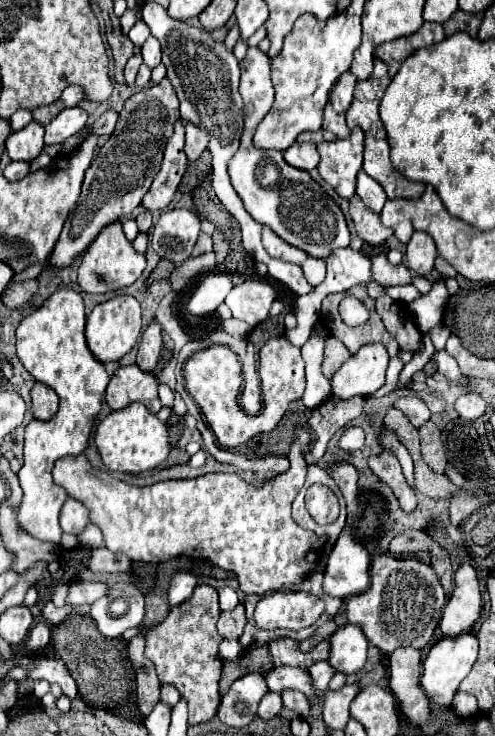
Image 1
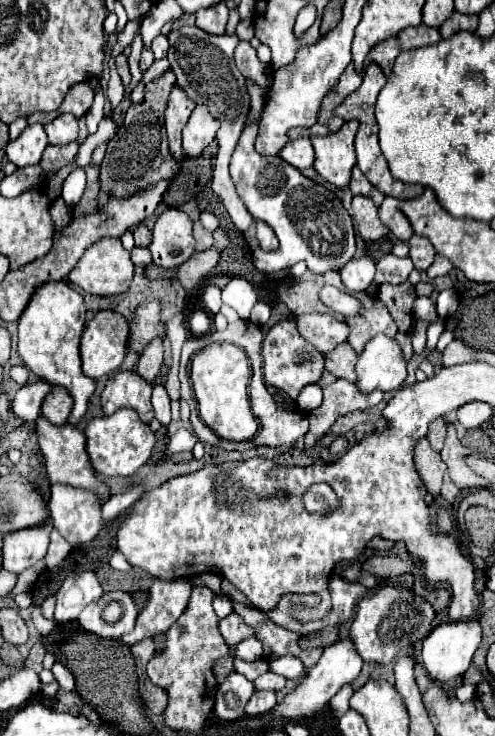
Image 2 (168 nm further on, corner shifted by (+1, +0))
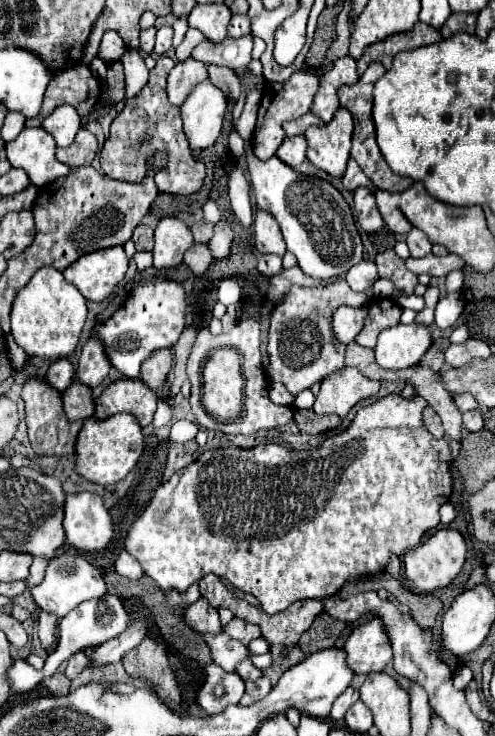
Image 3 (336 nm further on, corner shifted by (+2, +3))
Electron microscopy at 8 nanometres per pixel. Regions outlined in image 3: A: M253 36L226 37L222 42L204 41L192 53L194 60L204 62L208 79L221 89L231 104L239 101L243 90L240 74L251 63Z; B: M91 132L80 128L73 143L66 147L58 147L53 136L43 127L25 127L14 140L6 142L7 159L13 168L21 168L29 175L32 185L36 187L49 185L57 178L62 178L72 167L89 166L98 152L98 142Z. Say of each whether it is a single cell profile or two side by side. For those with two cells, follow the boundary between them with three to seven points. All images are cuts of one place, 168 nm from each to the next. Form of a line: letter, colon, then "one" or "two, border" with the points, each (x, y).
A: two, border (205, 63), (210, 62), (231, 67), (239, 74)
B: two, border (57, 146), (54, 155), (71, 167)

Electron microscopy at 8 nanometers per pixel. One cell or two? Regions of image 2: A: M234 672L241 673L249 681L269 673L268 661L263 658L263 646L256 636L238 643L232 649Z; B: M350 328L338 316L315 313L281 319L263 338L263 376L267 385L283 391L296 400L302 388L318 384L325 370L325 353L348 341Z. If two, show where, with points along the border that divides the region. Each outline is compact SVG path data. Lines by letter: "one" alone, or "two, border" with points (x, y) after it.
A: two, border (233, 656), (238, 656), (248, 661), (262, 658)
B: two, border (295, 316), (298, 331), (324, 354)

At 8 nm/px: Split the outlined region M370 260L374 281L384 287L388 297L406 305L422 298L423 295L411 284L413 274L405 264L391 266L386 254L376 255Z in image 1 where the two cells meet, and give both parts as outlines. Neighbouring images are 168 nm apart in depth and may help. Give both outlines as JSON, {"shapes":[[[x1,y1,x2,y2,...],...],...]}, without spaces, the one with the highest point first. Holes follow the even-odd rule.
{"shapes":[[[386,254,370,258,372,263,372,276,381,286,403,286,411,284,413,274,405,264,391,266]],[[412,284,403,286,384,286,384,289,388,297,406,305,419,300,419,298,423,296]]]}

